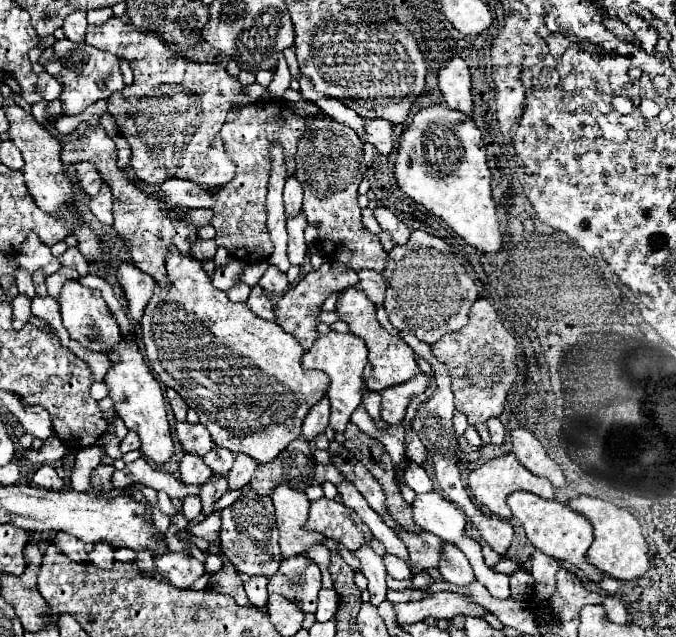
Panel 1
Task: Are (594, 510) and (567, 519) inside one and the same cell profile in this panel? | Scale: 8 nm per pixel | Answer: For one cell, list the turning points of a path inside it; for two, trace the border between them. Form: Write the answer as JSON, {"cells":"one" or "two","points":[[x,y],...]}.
{"cells":"two","points":[[567,504],[570,509],[583,514],[593,524],[594,540],[586,557],[589,557],[589,562],[592,562],[596,569],[601,570],[604,575]]}

